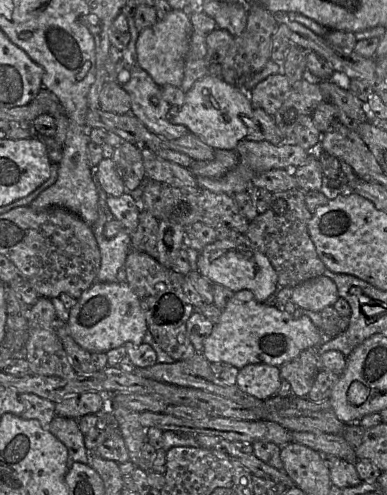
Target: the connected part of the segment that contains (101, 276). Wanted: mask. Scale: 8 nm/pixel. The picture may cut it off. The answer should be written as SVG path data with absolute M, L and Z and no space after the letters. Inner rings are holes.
M123 227L119 233L108 239L102 232L94 234L101 253L101 264L97 275L99 282L117 282L118 272L125 265L132 250L131 234Z

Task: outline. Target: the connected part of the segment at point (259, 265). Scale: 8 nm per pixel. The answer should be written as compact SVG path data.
M230 239L217 240L200 251L197 271L210 283L222 285L234 293L251 291L260 303L264 303L279 288L276 271L269 259L253 247Z

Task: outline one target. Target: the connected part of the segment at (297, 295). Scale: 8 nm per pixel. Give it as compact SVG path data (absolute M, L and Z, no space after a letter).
M326 276L305 281L292 290L291 301L312 312L321 312L339 299L336 284Z

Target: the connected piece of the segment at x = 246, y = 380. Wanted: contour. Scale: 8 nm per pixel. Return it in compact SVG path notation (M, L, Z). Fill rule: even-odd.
M266 364L247 365L239 369L236 385L251 396L267 400L278 395L281 386L280 369Z

